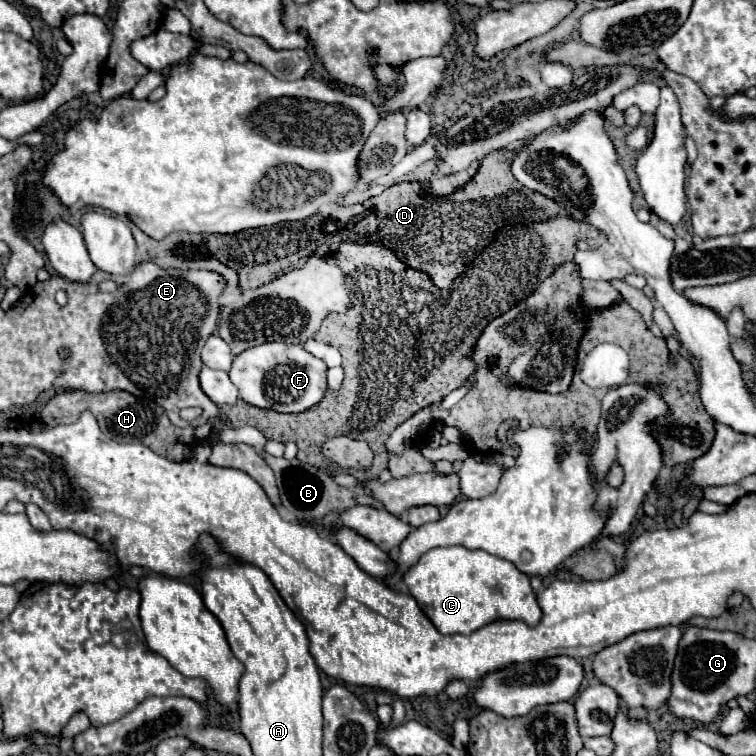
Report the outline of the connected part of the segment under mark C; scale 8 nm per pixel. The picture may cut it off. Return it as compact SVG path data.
M464 546L432 548L404 574L404 584L442 634L470 634L498 620L522 620L528 626L536 626L542 618L530 578L516 570L514 562L484 550L468 550Z

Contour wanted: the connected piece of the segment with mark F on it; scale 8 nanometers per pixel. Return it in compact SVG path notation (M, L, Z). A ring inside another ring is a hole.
M266 342L238 354L230 368L230 380L240 390L244 402L270 408L284 414L304 412L316 406L326 392L326 364L308 354L300 344L286 342Z

